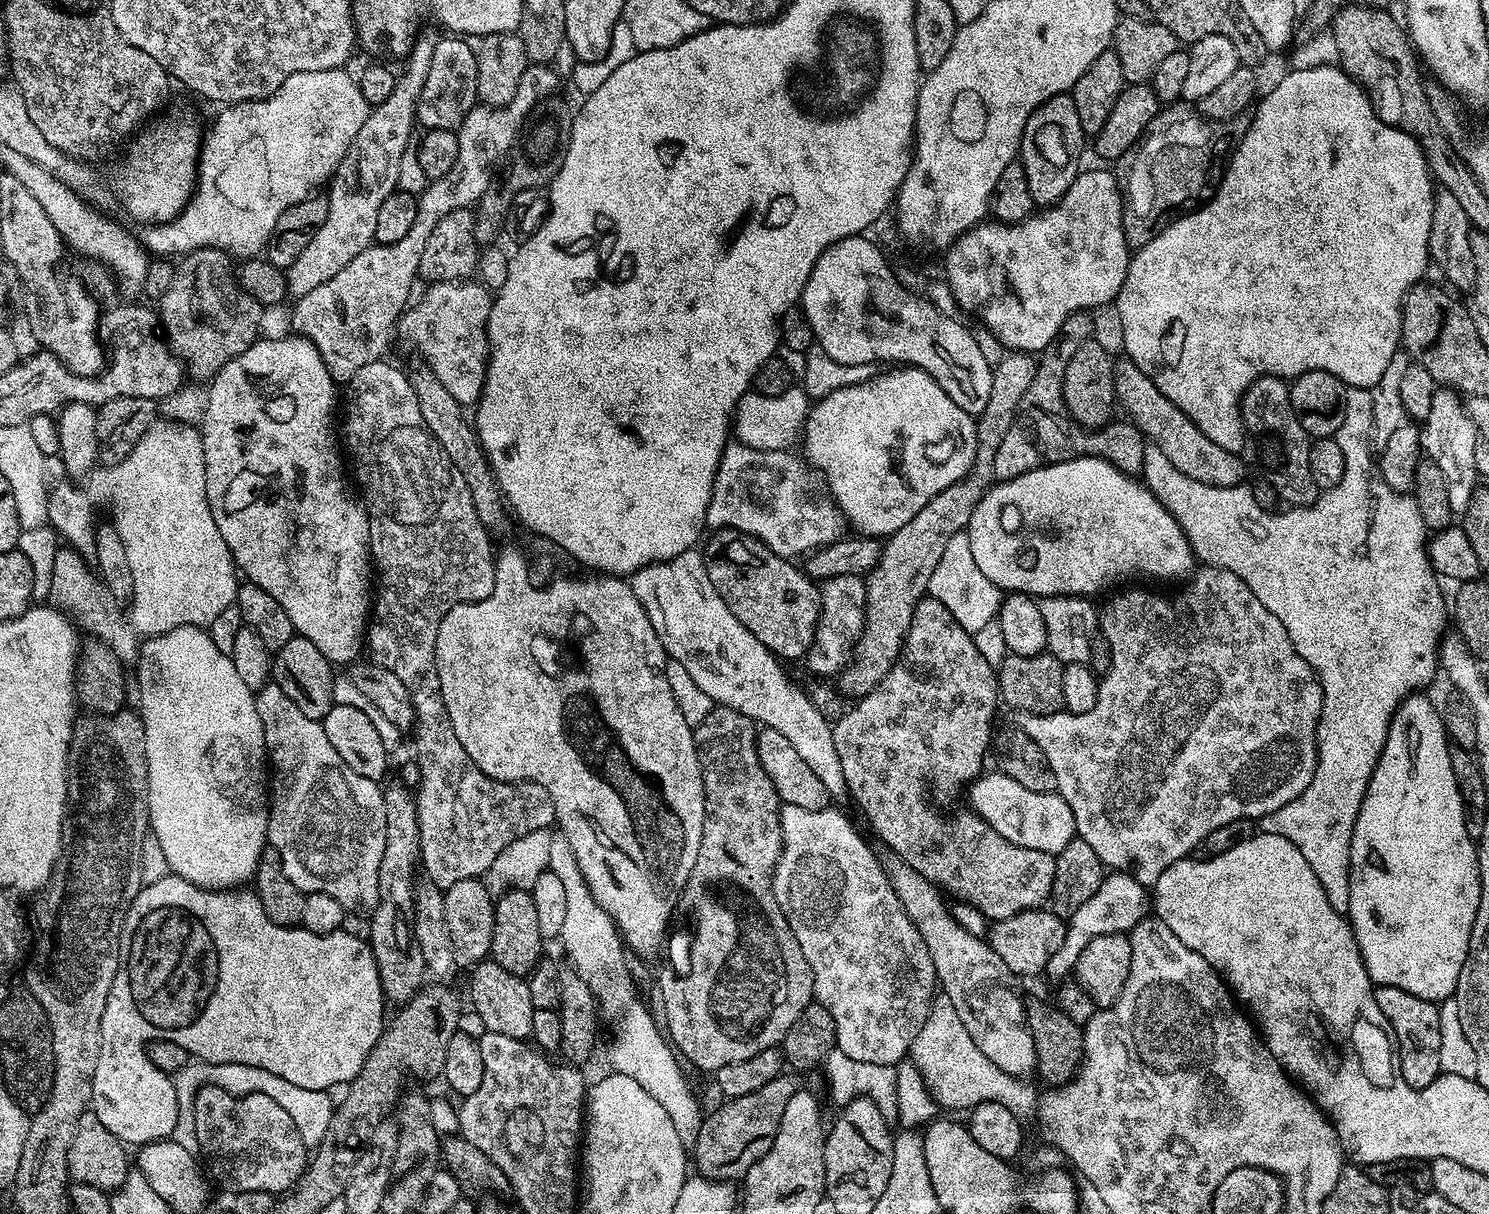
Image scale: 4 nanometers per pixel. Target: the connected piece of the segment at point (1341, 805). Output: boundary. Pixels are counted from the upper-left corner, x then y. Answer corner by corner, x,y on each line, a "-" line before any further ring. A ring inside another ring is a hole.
1395,367
1388,368
1386,374
1382,374
1382,378
1373,388
1353,388
1346,391
1346,414
1342,418
1342,426
1334,437
1338,442
1338,446
1342,446
1342,454
1346,457
1346,474
1342,474
1342,482
1338,482
1338,486
1321,491
1319,493
1320,497
1309,508
1292,508
1289,512
1260,508
1254,502
1251,487
1248,486
1219,488
1218,486
1198,482
1194,478
1182,474
1182,470
1174,467
1170,462
1170,458
1166,458
1166,454
1162,454
1162,450
1155,446
1148,446
1144,449
1143,483
1147,484
1149,490
1156,495
1158,502
1162,502
1162,506
1166,506
1166,510
1170,510
1170,514
1178,522
1178,526
1182,526
1195,559
1197,561
1204,560
1200,562
1207,562
1209,565
1225,568
1234,574
1238,574
1242,578
1242,582
1246,582
1246,586
1250,586
1254,598
1258,598
1258,602
1262,602
1262,606
1266,606
1266,610
1270,610
1270,614
1274,614
1274,618
1278,618
1278,622
1282,622
1282,626
1286,626
1286,634
1290,638
1294,650
1298,650
1298,654
1302,654
1302,658
1306,658
1306,662
1315,670
1316,676
1320,679
1324,705
1322,706
1322,714
1318,718
1318,730
1316,731
1314,778
1310,778
1310,786
1306,786
1306,790
1302,790
1302,794
1298,798
1286,802
1286,806
1282,806
1270,814
1261,816
1258,821
1258,828
1260,832
1266,834
1278,834
1282,838
1294,842
1294,846
1298,846
1298,850
1302,850
1302,858
1306,858
1306,862
1310,862
1314,874
1318,874
1318,882
1322,882
1322,890
1326,890
1326,898
1330,898
1330,906
1334,906
1334,910
1342,913
1347,913
1348,903
1350,902
1348,867
1350,866
1350,842
1354,834
1354,822
1358,818
1358,810
1362,806
1366,786
1374,774
1374,766
1382,754
1382,746
1386,746
1388,723
1392,720
1393,714
1396,713
1396,707
1404,699
1413,695
1417,690
1424,690
1424,687
1435,678
1436,672
1438,676
1438,653
1441,639
1446,632
1446,629
1444,629
1446,600
1444,604
1444,592
1440,589
1441,581
1438,579
1436,571
1432,569
1432,564
1428,561
1426,529
1422,522
1422,514
1418,514
1418,506
1411,495
1395,492
1393,488
1386,486
1386,482
1380,479
1374,471
1374,461
1386,446
1386,438
1390,438
1390,434
1394,434
1394,430
1404,419
1404,407
1400,397
1400,381

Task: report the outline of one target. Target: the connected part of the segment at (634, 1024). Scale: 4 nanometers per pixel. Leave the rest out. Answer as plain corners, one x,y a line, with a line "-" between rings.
553,834
550,838
548,871
560,879
566,893
566,919
558,940
564,943
564,952
572,959
569,960
571,967
586,977
593,992
602,1001
603,1011
605,1008
608,1012
620,1012
616,1020
616,1037
612,1040
611,1071
634,1078
634,1082
638,1082
638,1086
642,1086
650,1098
658,1098
660,1105
670,1114
674,1130
678,1130
678,1138
682,1138
685,1146
695,1145
702,1119
700,1104
680,1069
681,1061
666,1039
657,1017
655,1020
648,1013
647,1006
636,997
636,988
628,973
628,960
624,957
626,945
610,914
606,914
606,910
602,910
600,903
593,898
586,878
582,878
582,870
578,870
578,858
574,858
574,850
562,834

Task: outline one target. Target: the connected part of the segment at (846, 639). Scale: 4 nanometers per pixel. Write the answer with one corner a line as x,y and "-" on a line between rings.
835,576
823,581
819,589
820,620
816,623
816,637
812,639
806,663
809,670
817,672
820,678
832,678
844,671
853,655
854,645
859,641
860,633
864,631
868,585
859,576

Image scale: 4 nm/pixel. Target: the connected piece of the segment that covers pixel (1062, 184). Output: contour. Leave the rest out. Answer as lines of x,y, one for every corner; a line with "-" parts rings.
1070,94
1055,96
1030,114
1026,130
1020,139
1018,163
1024,167
1024,177
1032,191
1032,203
1036,206
1051,206
1060,201
1070,190
1082,165
1076,159
1084,152
1086,137
1082,122
1078,122
1078,109

